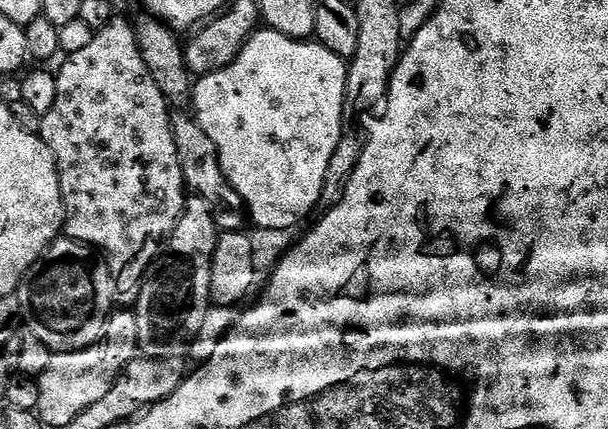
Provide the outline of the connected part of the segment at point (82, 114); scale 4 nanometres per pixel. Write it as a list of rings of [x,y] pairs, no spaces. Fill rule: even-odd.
[[[114,17],[105,28],[94,34],[91,45],[86,45],[81,52],[68,56],[64,61],[66,63],[62,65],[61,71],[56,72],[59,93],[55,96],[55,105],[51,109],[51,113],[41,117],[40,133],[41,138],[44,139],[45,144],[55,157],[57,172],[61,178],[61,195],[65,198],[63,231],[68,238],[78,239],[80,243],[87,243],[100,252],[113,278],[116,302],[121,305],[133,305],[136,304],[137,293],[159,254],[159,248],[173,234],[175,225],[185,208],[187,188],[183,169],[179,165],[179,153],[173,132],[173,115],[169,102],[163,97],[159,85],[155,85],[155,77],[151,77],[151,73],[147,70],[147,61],[143,61],[143,53],[139,53],[139,45],[133,32],[133,23],[130,20]]]

